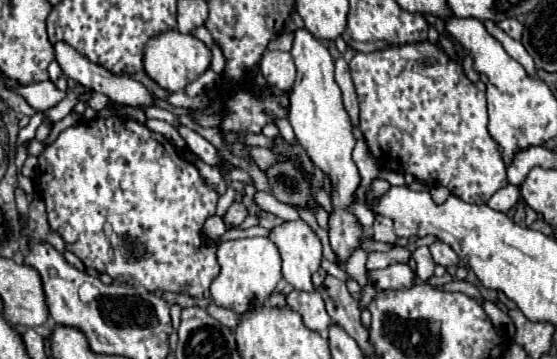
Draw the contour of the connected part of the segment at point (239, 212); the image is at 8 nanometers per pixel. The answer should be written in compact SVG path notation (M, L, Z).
M234 202L230 206L230 210L226 212L226 216L224 216L224 222L226 222L226 226L240 226L246 216L248 216L246 206L240 204L240 202Z

